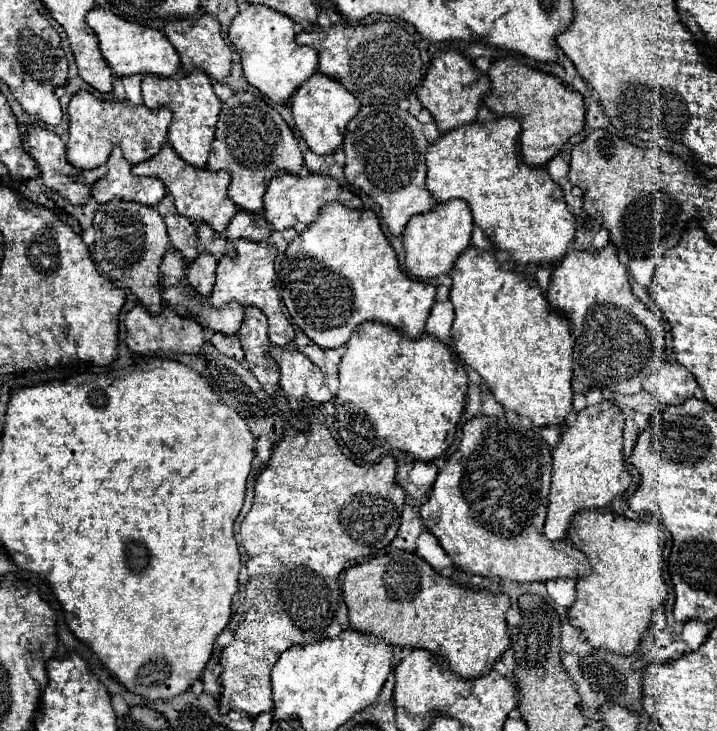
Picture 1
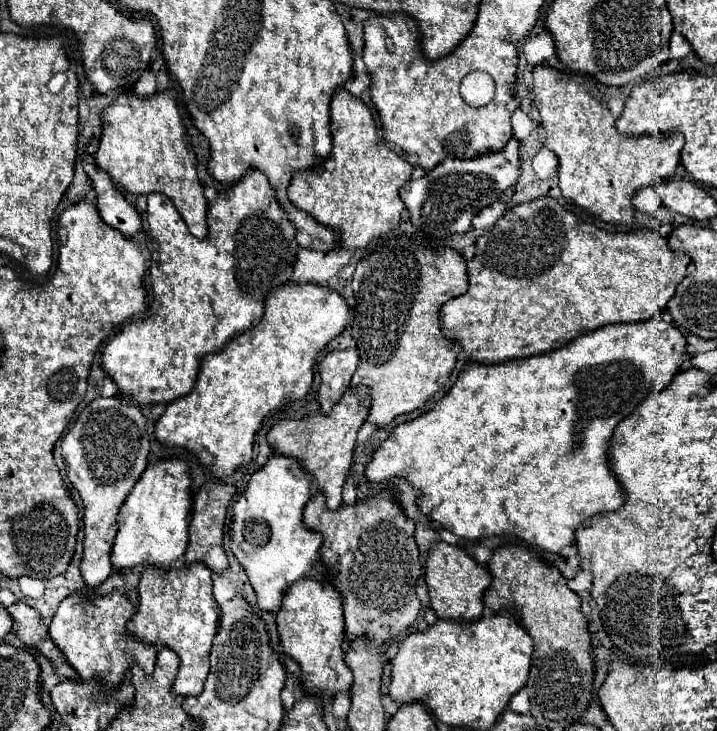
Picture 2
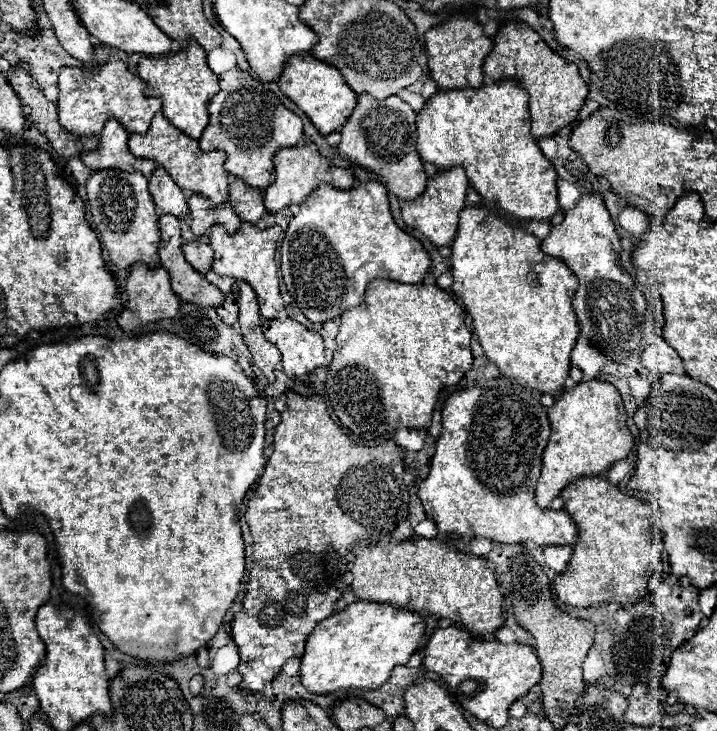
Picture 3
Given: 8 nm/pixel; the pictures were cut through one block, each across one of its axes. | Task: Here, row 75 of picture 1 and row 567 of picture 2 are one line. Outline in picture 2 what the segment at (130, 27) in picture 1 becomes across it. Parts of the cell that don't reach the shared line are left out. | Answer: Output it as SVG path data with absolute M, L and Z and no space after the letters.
M170 458L148 466L118 512L118 534L110 554L112 566L116 570L134 566L172 570L186 552L190 512L192 500L186 462Z

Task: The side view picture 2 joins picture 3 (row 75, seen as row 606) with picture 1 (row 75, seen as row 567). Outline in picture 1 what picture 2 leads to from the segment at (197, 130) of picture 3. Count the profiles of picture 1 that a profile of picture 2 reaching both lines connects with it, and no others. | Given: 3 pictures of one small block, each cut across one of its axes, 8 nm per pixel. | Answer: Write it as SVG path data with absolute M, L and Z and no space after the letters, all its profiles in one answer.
M200 70L174 80L174 78L160 78L160 76L144 76L142 78L142 98L144 106L150 110L160 110L162 106L172 110L174 118L168 130L168 144L176 150L176 154L186 160L194 168L206 168L208 154L212 150L218 112L222 108L222 100L216 98L212 90L212 80L202 74Z

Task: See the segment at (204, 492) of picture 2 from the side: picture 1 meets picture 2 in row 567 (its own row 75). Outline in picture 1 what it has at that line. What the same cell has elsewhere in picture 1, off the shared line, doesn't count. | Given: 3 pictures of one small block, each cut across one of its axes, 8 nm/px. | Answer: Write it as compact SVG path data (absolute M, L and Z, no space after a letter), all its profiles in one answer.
M202 14L200 20L176 20L176 22L168 22L164 28L168 40L172 42L172 46L176 48L176 52L180 54L182 60L182 72L190 74L192 70L200 68L204 70L214 82L224 84L226 76L230 74L230 48L226 46L222 32L220 32L220 24L212 14Z

